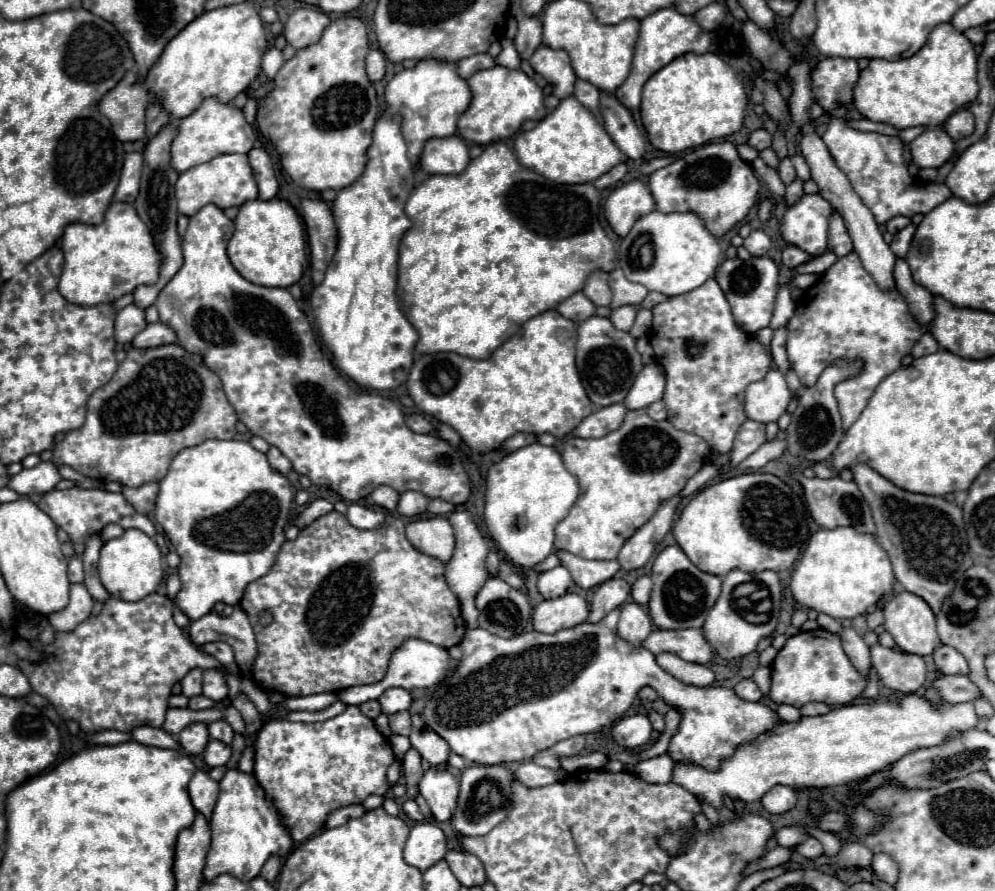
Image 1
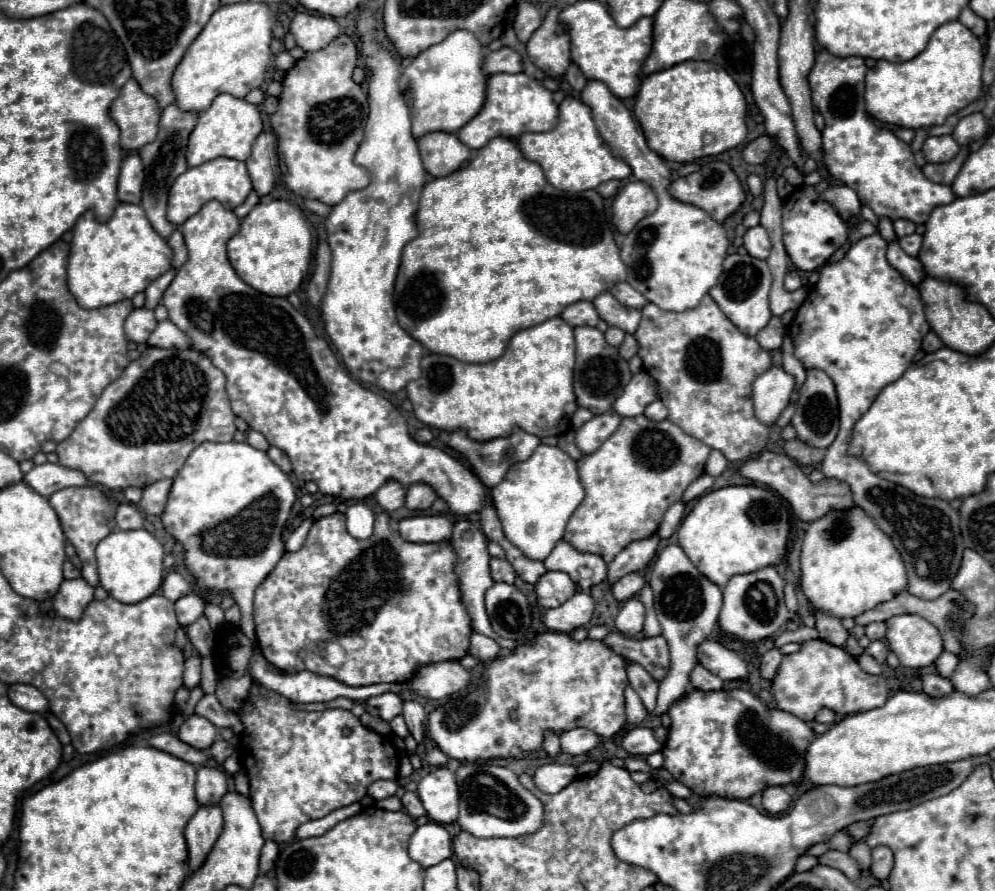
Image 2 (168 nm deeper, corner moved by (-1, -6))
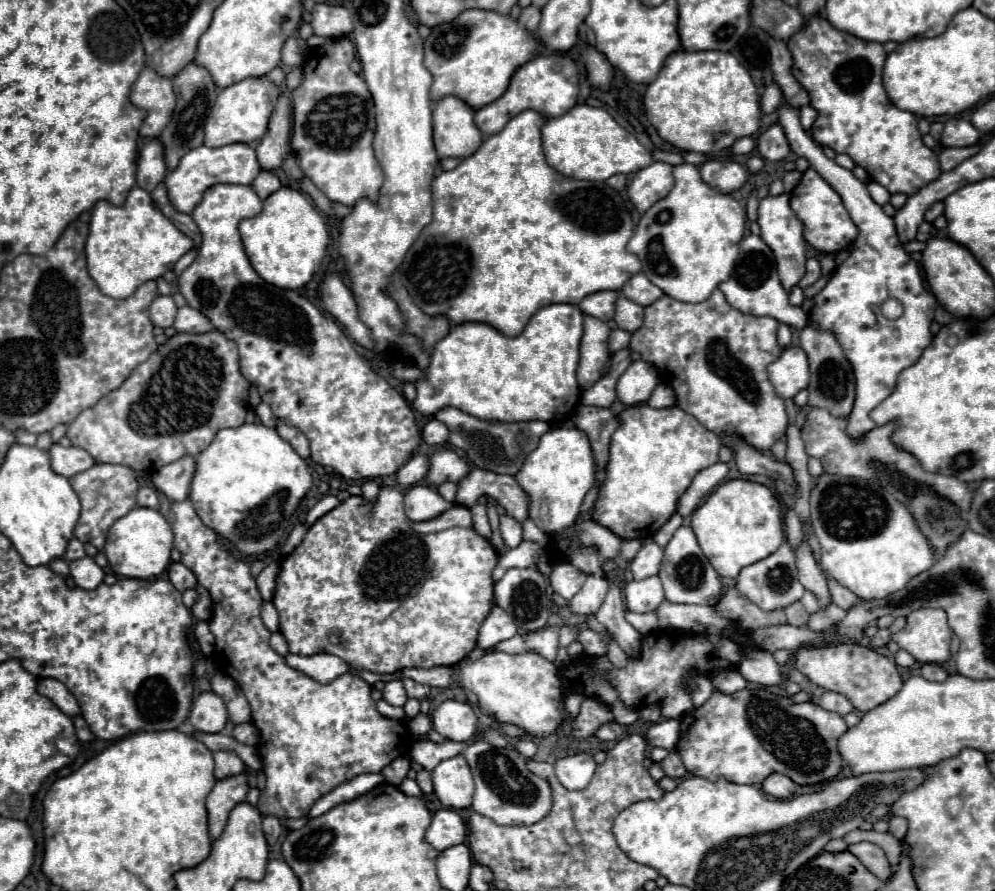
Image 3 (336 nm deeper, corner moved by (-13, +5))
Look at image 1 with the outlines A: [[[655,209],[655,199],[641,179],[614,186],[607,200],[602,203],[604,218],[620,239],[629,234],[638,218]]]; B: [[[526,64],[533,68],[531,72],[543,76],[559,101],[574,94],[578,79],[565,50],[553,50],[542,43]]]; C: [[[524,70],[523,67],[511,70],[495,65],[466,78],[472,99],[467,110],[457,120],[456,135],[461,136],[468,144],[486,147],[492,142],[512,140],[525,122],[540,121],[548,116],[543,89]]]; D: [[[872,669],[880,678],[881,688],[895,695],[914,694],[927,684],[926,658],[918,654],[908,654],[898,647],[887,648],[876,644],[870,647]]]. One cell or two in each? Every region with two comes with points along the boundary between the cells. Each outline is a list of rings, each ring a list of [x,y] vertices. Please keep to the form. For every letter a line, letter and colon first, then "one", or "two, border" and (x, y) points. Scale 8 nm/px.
A: one
B: one
C: one
D: one

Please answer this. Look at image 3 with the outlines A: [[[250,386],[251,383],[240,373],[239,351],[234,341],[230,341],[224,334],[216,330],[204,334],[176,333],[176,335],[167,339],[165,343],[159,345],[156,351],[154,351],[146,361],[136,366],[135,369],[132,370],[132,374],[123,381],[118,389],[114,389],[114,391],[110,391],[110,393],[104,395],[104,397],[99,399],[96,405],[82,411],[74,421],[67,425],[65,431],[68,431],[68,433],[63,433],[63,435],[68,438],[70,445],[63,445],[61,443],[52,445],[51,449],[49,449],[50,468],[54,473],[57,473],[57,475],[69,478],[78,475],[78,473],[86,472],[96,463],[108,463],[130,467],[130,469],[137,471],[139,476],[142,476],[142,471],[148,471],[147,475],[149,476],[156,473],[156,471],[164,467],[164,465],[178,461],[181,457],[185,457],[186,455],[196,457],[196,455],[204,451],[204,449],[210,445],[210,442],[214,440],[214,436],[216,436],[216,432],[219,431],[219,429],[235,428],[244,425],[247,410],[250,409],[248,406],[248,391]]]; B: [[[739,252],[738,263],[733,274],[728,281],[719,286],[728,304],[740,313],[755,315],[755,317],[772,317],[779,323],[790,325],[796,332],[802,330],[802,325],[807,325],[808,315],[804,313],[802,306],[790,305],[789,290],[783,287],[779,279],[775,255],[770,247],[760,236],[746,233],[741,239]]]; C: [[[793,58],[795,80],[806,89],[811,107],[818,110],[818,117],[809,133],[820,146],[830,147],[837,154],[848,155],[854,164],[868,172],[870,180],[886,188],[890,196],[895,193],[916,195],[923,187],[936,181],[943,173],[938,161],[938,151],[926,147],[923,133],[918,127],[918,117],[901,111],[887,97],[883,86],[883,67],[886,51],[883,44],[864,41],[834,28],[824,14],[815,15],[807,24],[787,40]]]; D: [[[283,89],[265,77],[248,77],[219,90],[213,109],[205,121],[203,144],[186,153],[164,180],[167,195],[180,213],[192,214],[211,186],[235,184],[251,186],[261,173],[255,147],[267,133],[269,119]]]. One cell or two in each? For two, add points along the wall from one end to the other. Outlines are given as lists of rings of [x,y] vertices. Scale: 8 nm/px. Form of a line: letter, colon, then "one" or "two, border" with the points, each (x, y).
A: two, border (70, 445), (83, 448), (97, 462)
B: one
C: one
D: two, border (202, 144), (217, 147), (229, 142), (245, 142), (254, 148)

